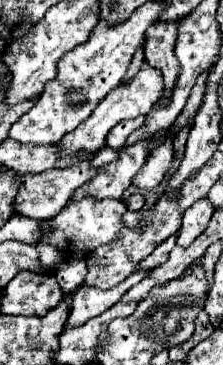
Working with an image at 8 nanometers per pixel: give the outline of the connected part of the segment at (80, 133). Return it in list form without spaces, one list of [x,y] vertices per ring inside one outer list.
[[[142,65],[142,69],[128,81],[128,83],[122,83],[118,85],[116,89],[112,89],[102,101],[100,105],[92,111],[92,115],[82,123],[78,125],[72,133],[66,133],[56,145],[58,145],[58,153],[80,153],[80,151],[86,151],[86,153],[94,153],[96,149],[102,149],[106,145],[106,137],[110,133],[110,129],[120,123],[122,119],[134,119],[138,115],[146,115],[160,99],[162,99],[162,93],[164,93],[164,81],[162,81],[162,73],[158,73],[158,69],[146,65]]]

